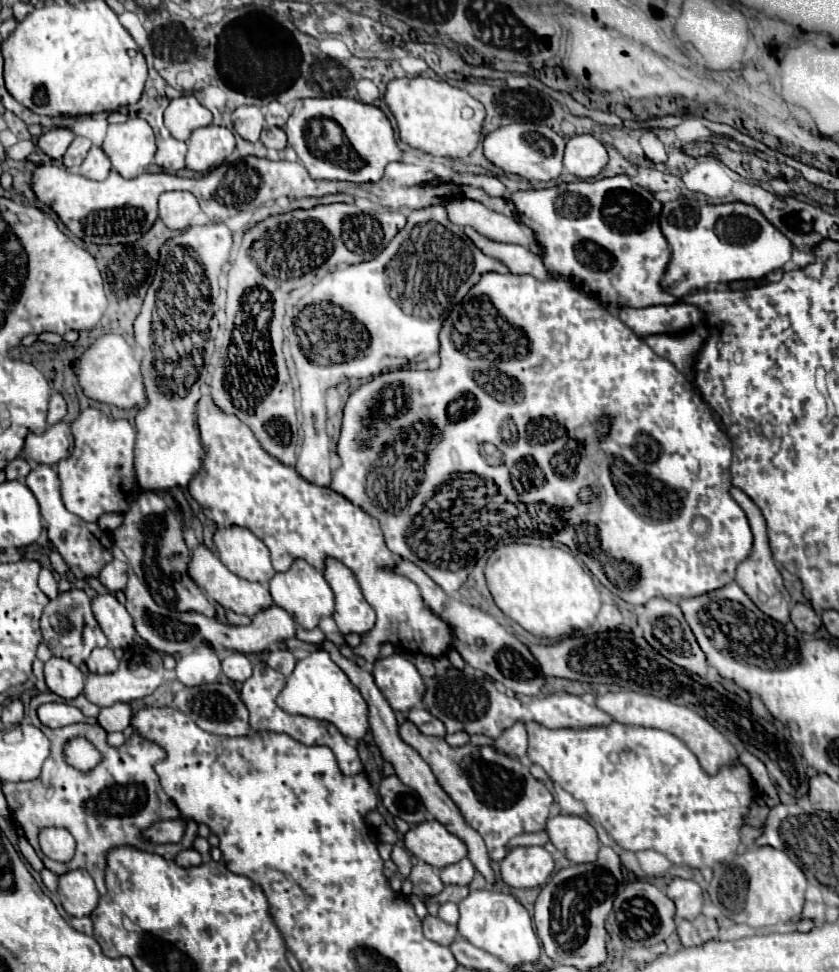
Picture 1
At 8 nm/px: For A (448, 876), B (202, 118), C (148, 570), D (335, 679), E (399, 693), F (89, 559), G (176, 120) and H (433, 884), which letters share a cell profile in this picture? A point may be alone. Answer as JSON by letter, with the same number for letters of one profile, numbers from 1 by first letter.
{"A":1,"B":2,"C":3,"D":4,"E":5,"F":6,"G":2,"H":7}

